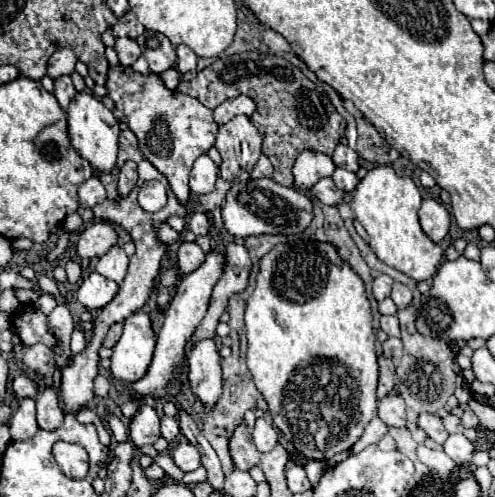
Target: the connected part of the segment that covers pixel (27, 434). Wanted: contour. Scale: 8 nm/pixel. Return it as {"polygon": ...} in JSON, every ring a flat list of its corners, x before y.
{"polygon":[[22,399,18,411,12,415,10,423,10,433,14,441,24,441,30,439,36,431,38,431,38,423,36,423,36,401,34,399]]}

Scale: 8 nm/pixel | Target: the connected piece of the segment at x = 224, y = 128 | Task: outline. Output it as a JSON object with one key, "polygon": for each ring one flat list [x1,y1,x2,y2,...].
{"polygon":[[236,115,232,121,218,127,214,147,222,155,220,177,234,181,252,171,262,155,262,135,246,115]]}

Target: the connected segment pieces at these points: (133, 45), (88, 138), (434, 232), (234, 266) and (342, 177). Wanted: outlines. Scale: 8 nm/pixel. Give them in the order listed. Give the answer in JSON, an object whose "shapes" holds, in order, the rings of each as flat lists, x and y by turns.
{"shapes":[[[116,39,116,45,114,45,114,51,118,53,118,59,120,59,120,65,124,67,130,67,140,55,140,45,134,41,134,39]],[[76,93,76,97,68,105,68,137,72,147,90,161,92,167,98,171,112,171,116,165,116,153,118,153,118,119,112,115,110,109,104,107,104,103,94,97,92,93]],[[424,199,418,215,420,215,420,225,422,225,424,233,434,243,442,241,448,235,450,213,446,211,446,207,442,203,438,203,436,199]],[[228,243,226,245,224,275,220,277,220,281,216,283,216,287,212,291,208,313,202,319,202,323,196,327,194,335,190,337,188,349,192,349,192,345,196,345,196,341,202,341,204,337,208,337,208,339,216,337,218,319,228,309,230,297,236,293,242,293,248,287,250,269,252,269,252,261,250,261,248,249,244,245,238,245,238,243]],[[336,169,334,171,334,175,332,175,332,181,336,183,336,187,340,189,340,191,344,191,344,193,354,193,354,189,356,189,356,185,358,185,358,177,356,177,356,173,350,173,350,171,346,171,346,169]]]}

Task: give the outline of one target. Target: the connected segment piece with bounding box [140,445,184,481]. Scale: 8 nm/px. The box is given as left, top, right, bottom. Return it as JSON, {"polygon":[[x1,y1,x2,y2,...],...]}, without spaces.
{"polygon":[[146,445,146,447,142,447,140,449,144,455,150,455,152,459,154,459,154,463,158,463,172,479,176,479,176,481,180,481,182,477,184,477,184,471,172,461,172,457,170,455,166,455,166,453,158,453,156,449,154,449,154,445]]}

